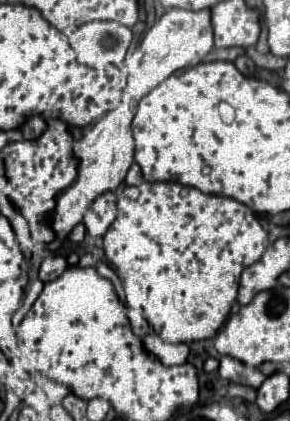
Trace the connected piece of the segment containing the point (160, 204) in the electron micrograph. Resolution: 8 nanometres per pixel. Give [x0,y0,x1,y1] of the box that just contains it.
[104,181,268,343]

